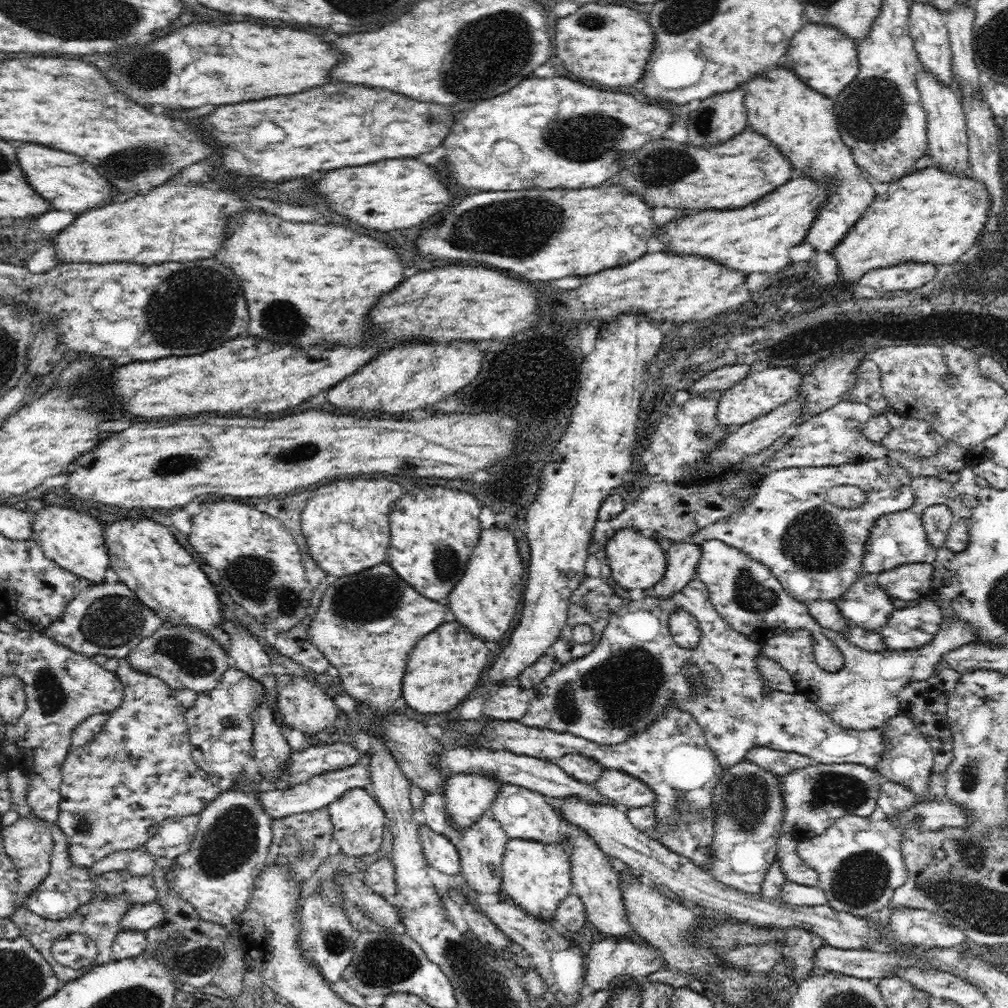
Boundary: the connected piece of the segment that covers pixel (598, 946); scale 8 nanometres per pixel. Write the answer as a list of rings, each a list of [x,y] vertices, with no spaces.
[[[606,938],[591,944],[591,948],[586,957],[588,962],[585,978],[588,988],[592,992],[601,991],[602,988],[611,983],[616,976],[628,975],[640,980],[652,972],[659,971],[668,966],[663,959],[662,953],[653,946],[647,944],[647,941],[640,938],[616,939]]]

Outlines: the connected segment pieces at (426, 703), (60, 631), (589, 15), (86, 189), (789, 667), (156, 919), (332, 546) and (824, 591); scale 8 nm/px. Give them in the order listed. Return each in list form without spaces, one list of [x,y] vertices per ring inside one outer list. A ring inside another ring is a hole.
[[[444,622],[440,628],[436,628],[436,632],[424,636],[424,640],[420,640],[420,644],[416,644],[416,648],[410,652],[402,696],[406,698],[408,706],[419,714],[450,712],[472,692],[484,664],[487,664],[486,658],[488,648],[484,640],[472,636],[456,622]]]
[[[117,583],[90,584],[68,603],[58,619],[42,632],[73,652],[93,658],[102,654],[107,658],[125,658],[144,638],[154,634],[165,622],[150,607],[142,603],[128,585]]]
[[[584,4],[576,14],[570,14],[566,18],[558,20],[556,26],[556,54],[558,58],[564,62],[566,70],[570,70],[574,76],[578,76],[578,80],[584,82],[598,82],[602,86],[632,86],[636,84],[642,74],[644,74],[644,66],[650,58],[650,52],[654,48],[654,30],[648,24],[648,20],[644,20],[640,16],[640,12],[628,8],[628,6],[618,6],[618,4]]]
[[[22,144],[18,148],[18,160],[20,166],[28,178],[28,184],[32,184],[32,188],[50,202],[50,206],[54,206],[56,210],[70,210],[70,212],[82,212],[86,208],[94,208],[102,202],[118,201],[120,193],[116,192],[108,179],[102,178],[96,169],[92,168],[92,164],[88,164],[86,160],[80,160],[80,156],[72,156],[68,152],[60,152],[60,150],[52,150],[52,148],[44,148],[40,144]]]
[[[954,619],[951,623],[942,621],[931,643],[908,651],[884,649],[882,652],[866,652],[852,645],[840,631],[823,629],[823,633],[842,650],[845,657],[845,666],[838,672],[827,672],[815,662],[813,641],[805,631],[787,630],[768,638],[762,645],[761,653],[788,671],[795,683],[795,693],[803,694],[816,703],[840,727],[857,731],[880,729],[888,720],[899,715],[899,693],[904,686],[931,678],[946,654],[971,644],[976,638],[976,629],[962,619]]]
[[[157,900],[146,904],[131,903],[128,912],[125,912],[121,918],[120,929],[146,932],[150,928],[161,925],[164,919],[165,912]]]
[[[386,478],[338,480],[318,488],[302,512],[302,532],[312,558],[333,578],[342,578],[372,568],[388,554],[388,514],[404,494],[402,486]]]
[[[887,455],[886,457],[879,458],[878,460],[866,460],[857,464],[844,464],[841,466],[820,466],[820,467],[803,467],[803,468],[782,468],[776,472],[770,472],[765,477],[762,477],[756,488],[756,496],[752,498],[752,502],[747,507],[742,507],[736,514],[730,515],[728,518],[719,520],[716,524],[708,524],[701,531],[696,532],[691,536],[689,542],[692,544],[701,545],[706,540],[722,540],[726,544],[732,545],[734,548],[739,548],[744,554],[750,558],[765,564],[772,574],[780,581],[786,592],[790,593],[797,601],[809,605],[815,600],[829,600],[834,601],[839,599],[851,586],[855,583],[856,578],[862,572],[861,564],[865,553],[865,546],[867,543],[868,535],[870,534],[870,527],[876,522],[879,516],[890,514],[891,512],[898,512],[910,508],[914,504],[914,491],[912,491],[911,480],[912,476],[906,471],[894,458]],[[838,485],[852,485],[857,489],[858,504],[854,507],[840,507],[833,505],[827,497],[827,492]]]

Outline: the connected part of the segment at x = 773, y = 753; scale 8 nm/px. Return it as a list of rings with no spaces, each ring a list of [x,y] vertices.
[[[754,747],[747,752],[744,759],[759,764],[762,768],[774,772],[778,777],[812,764],[807,756],[792,751],[777,751],[770,747]]]

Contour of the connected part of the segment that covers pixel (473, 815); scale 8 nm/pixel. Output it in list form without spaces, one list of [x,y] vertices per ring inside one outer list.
[[[458,772],[448,776],[444,796],[450,820],[464,831],[482,815],[489,814],[502,783],[483,772]]]

